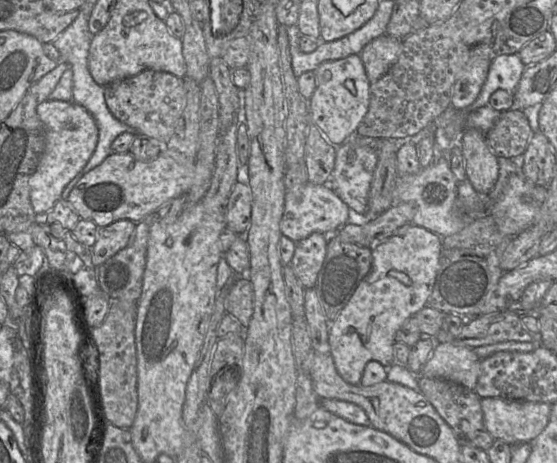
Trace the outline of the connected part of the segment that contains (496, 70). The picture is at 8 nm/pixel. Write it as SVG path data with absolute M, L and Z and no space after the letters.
M518 53L495 57L489 67L487 78L476 100L468 106L470 111L489 105L489 98L498 89L514 93L526 66Z

